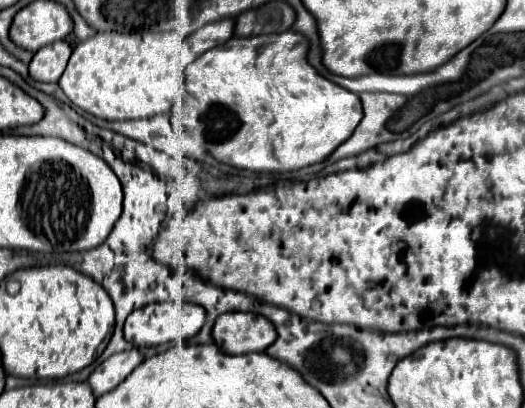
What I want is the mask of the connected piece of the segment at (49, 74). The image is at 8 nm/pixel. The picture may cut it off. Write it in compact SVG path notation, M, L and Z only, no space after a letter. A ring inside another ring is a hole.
M55 41L39 49L29 63L31 79L41 83L57 83L67 67L69 57L71 57L71 47L65 41Z

